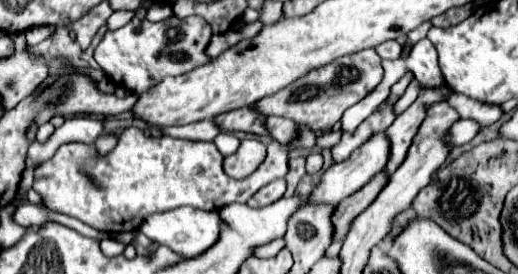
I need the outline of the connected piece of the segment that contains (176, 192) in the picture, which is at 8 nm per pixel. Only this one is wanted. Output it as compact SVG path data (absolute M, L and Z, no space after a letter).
M300 125L296 139L290 143L280 143L272 139L268 143L268 155L264 163L246 179L232 179L222 169L222 153L216 149L212 141L188 141L188 139L176 139L170 135L160 137L148 137L138 127L128 127L116 145L114 151L108 155L98 155L94 147L86 143L66 143L60 145L56 155L50 161L44 161L34 171L34 191L42 195L42 205L50 211L64 213L70 217L80 219L82 223L104 231L104 233L122 233L122 231L136 231L144 217L156 213L156 211L170 211L182 205L190 205L202 211L218 211L230 203L246 203L258 189L268 185L274 179L280 179L288 173L288 153L292 149L306 149L312 151L316 145L316 133L310 131L310 127Z

